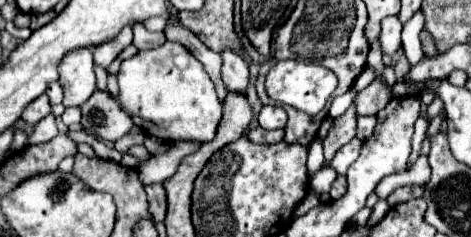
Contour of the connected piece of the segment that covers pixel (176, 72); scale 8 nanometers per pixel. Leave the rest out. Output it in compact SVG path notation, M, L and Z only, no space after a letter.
M164 42L158 48L142 50L136 56L122 60L118 70L120 94L118 102L124 112L144 120L146 134L160 140L198 140L210 142L222 120L222 102L218 100L214 82L204 66L178 42Z

